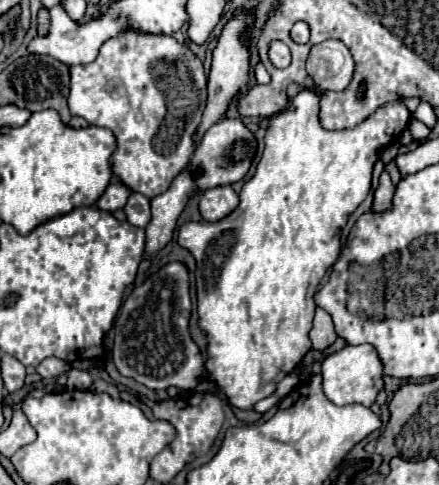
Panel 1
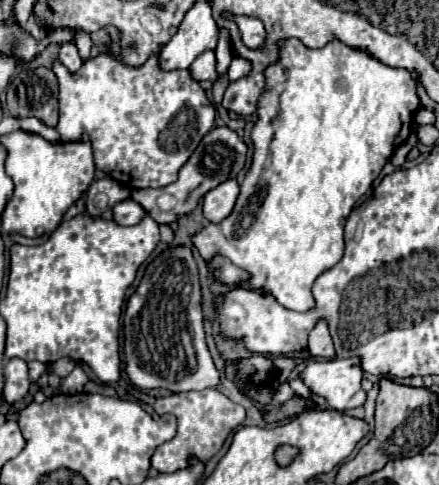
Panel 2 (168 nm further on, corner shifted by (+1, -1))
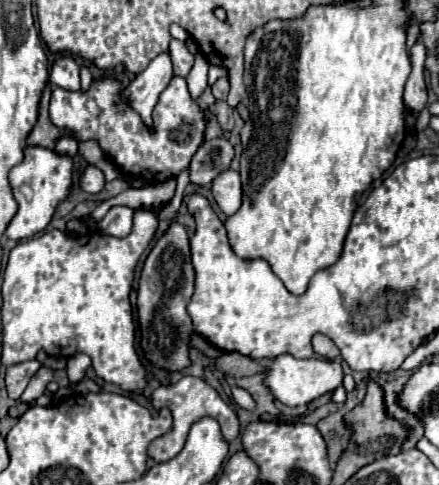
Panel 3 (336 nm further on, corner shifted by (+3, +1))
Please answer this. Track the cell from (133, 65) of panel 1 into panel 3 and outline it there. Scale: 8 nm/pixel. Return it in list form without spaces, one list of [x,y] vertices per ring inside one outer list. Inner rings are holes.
[[[180,76],[170,80],[152,112],[150,128],[134,112],[122,92],[122,82],[116,78],[94,80],[86,92],[70,92],[52,86],[50,118],[64,134],[76,136],[78,142],[96,140],[122,174],[138,176],[146,184],[160,184],[176,178],[182,170],[188,168],[188,162],[202,144],[204,130],[208,126],[206,112],[190,96],[186,80]]]

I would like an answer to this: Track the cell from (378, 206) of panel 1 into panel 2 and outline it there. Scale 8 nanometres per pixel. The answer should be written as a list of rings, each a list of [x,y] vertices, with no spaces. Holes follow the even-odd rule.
[[[414,122],[414,132],[408,136],[408,140],[396,148],[392,158],[390,159],[391,163],[395,167],[401,167],[401,165],[407,160],[407,155],[416,144],[418,144],[418,138],[416,138],[416,128],[418,124]]]

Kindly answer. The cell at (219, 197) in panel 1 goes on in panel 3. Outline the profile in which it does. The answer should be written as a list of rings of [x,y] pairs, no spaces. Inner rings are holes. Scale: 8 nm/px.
[[[234,170],[222,172],[214,182],[212,182],[212,196],[218,204],[218,208],[226,214],[232,216],[240,204],[242,204],[242,184],[240,184],[240,174]]]

